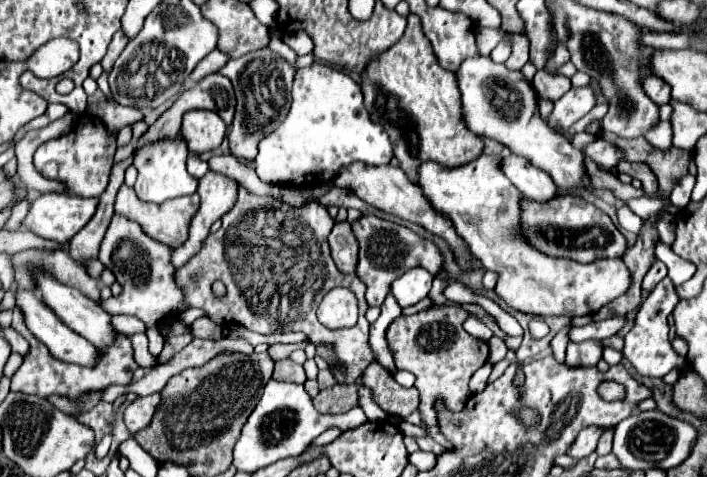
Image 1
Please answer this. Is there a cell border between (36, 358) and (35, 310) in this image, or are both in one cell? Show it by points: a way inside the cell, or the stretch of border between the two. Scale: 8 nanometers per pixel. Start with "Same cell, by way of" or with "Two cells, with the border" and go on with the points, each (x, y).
Two cells, with the border (16, 308), (21, 309), (21, 313), (24, 313), (25, 325), (41, 343), (48, 347), (49, 353), (53, 357), (64, 362), (90, 368)

